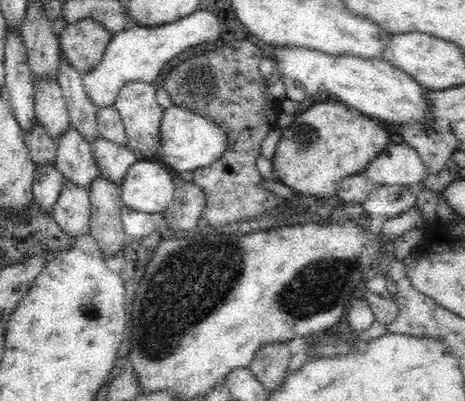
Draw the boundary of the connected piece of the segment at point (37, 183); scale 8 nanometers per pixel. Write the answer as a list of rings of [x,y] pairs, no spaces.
[[[35,164],[33,176],[33,202],[46,214],[51,214],[62,190],[64,175],[55,164]]]

